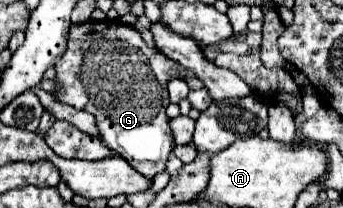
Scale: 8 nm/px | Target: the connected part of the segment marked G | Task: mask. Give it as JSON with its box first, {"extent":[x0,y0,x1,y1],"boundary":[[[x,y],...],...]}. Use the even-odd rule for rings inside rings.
{"extent":[56,22,186,178],"boundary":[[[86,22],[86,24],[72,24],[70,36],[68,36],[68,50],[58,60],[56,68],[56,96],[78,110],[86,110],[94,114],[100,136],[104,144],[126,158],[134,170],[138,170],[142,176],[154,178],[158,172],[166,168],[166,158],[172,152],[172,132],[168,128],[166,118],[166,106],[168,106],[168,80],[180,78],[186,80],[186,72],[180,64],[174,64],[174,60],[168,60],[158,50],[150,48],[142,34],[126,24],[120,22]]]}

